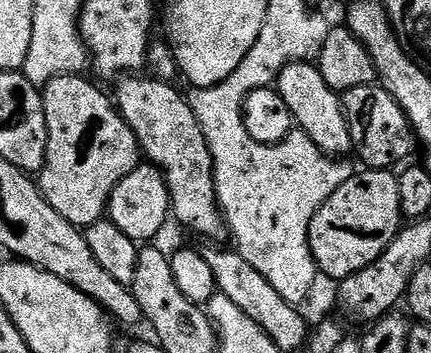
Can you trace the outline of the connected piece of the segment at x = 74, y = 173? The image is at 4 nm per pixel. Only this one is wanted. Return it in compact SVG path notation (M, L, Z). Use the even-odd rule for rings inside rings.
M61 74L60 77L53 78L42 90L42 103L48 124L46 162L40 171L40 189L43 196L73 226L85 228L103 221L116 184L120 184L120 180L124 180L128 172L140 165L138 141L132 128L128 128L128 124L118 113L111 95L109 98L104 91L97 90L86 76Z

